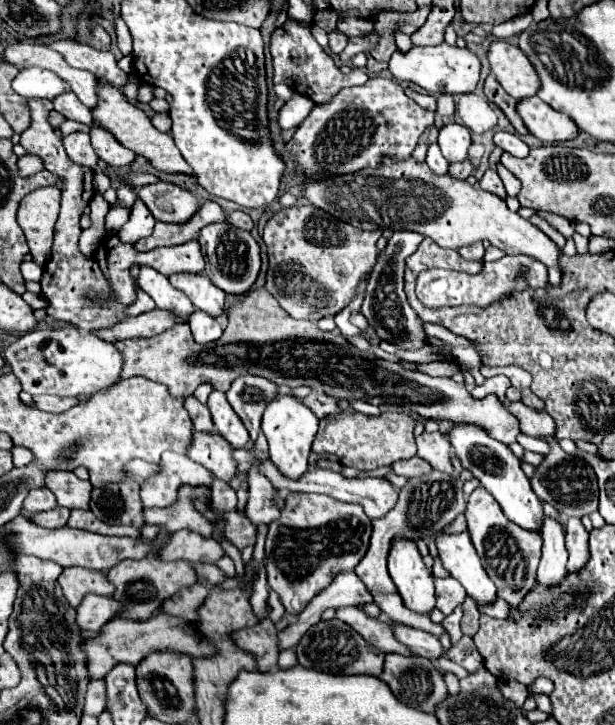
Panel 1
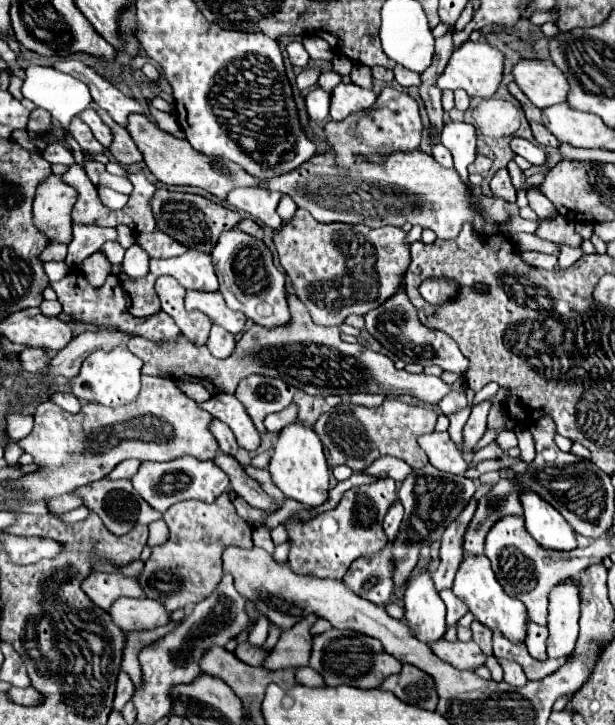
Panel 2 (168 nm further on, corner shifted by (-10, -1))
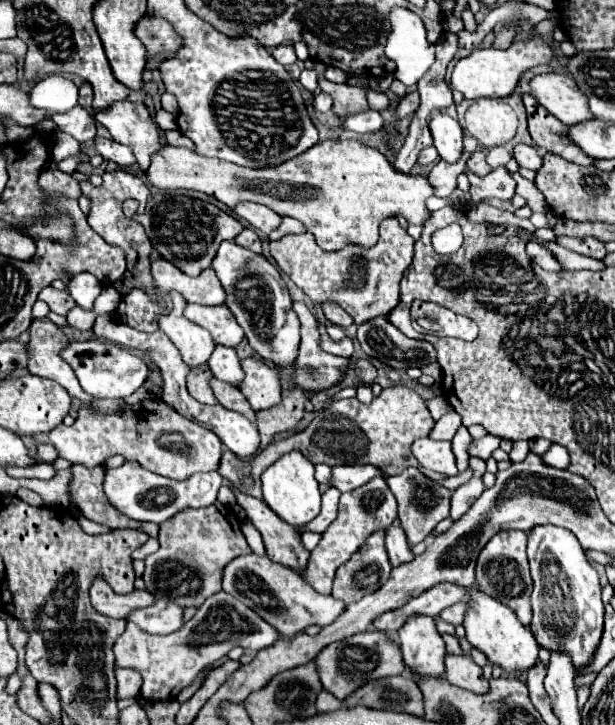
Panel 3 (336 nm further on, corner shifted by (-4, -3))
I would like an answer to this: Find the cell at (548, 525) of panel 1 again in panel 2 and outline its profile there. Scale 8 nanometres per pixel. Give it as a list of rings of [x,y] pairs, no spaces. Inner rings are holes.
[[[574,580],[554,586],[550,592],[548,612],[548,656],[568,658],[574,652],[580,618],[580,600]]]

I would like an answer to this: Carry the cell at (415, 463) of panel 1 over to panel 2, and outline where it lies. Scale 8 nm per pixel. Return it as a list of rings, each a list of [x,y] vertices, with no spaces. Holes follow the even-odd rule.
[[[392,456],[374,460],[374,464],[364,470],[364,474],[376,476],[376,478],[394,478],[396,482],[402,482],[410,472],[412,472],[412,468],[404,460],[392,458]]]

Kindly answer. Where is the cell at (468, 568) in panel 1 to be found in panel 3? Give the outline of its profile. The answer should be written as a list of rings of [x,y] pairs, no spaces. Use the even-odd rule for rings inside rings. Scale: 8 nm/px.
[[[476,582],[470,588],[466,588],[466,594],[468,594],[468,602],[464,614],[464,628],[468,642],[476,646],[480,652],[484,652],[490,662],[502,666],[504,672],[530,670],[538,660],[538,644],[534,634],[526,626],[522,626],[522,622],[518,622],[514,610],[502,602],[496,602],[492,596],[482,594]]]

